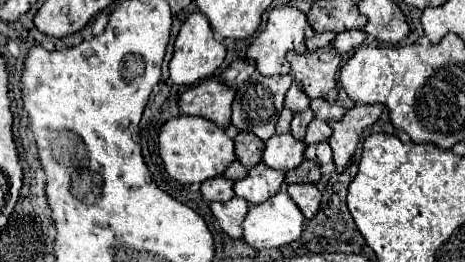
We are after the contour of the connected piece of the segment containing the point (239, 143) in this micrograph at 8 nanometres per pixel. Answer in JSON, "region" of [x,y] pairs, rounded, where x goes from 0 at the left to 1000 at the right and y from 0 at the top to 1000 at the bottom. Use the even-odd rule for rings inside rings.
{"region":[[[514,500],[514,515],[505,523],[505,592],[531,645],[548,637],[561,615],[566,576],[570,576],[570,546],[553,531],[553,515],[535,500]]]}

